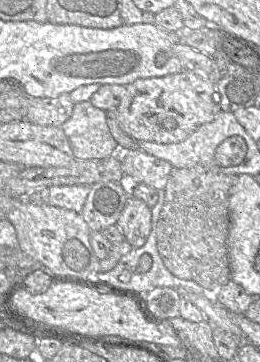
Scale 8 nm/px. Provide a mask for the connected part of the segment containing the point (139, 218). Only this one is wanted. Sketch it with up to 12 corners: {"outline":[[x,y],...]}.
{"outline":[[130,195],[116,225],[133,248],[152,230],[151,208]]}

